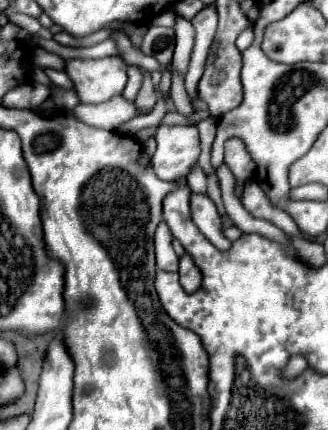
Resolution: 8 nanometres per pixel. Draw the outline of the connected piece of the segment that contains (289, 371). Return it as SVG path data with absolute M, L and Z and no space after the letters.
M294 354L294 356L290 358L290 362L288 362L286 370L284 370L284 376L294 378L294 376L296 376L296 374L300 374L306 366L308 366L308 360L306 360L302 354Z

